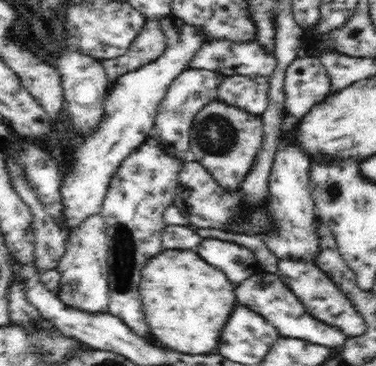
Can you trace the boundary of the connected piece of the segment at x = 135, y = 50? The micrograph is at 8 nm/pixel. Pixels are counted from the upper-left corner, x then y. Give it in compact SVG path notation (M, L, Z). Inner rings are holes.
M156 18L147 19L131 47L119 57L103 61L110 88L117 77L155 61L166 48L166 37Z

